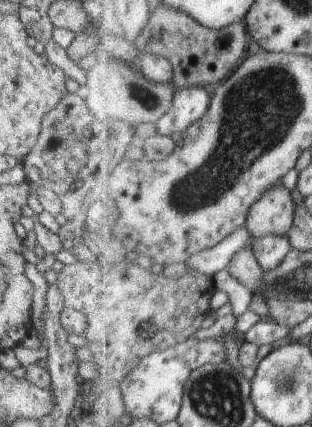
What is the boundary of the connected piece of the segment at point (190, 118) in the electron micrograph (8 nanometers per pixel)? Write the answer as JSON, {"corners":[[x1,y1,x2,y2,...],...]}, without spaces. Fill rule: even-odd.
{"corners":[[202,87,179,89,173,98,170,111,156,123,156,128,160,132,159,136,184,133,206,115,212,98,210,93]]}

